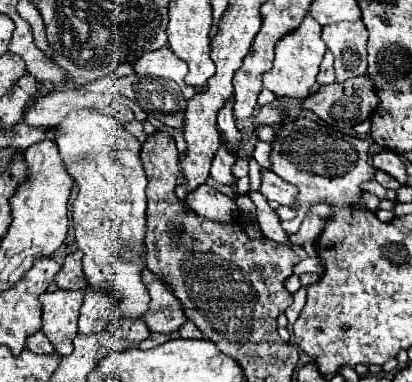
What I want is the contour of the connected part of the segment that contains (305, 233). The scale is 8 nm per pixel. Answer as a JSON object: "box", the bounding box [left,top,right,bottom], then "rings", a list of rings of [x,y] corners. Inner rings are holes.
{"box":[288,216,324,246],"rings":[[[306,216],[300,230],[296,234],[288,234],[290,241],[296,246],[303,246],[308,240],[314,240],[324,226],[324,218],[320,216]]]}

